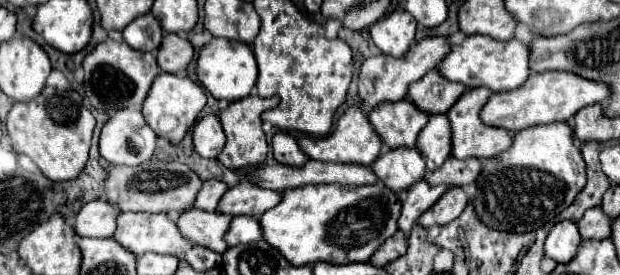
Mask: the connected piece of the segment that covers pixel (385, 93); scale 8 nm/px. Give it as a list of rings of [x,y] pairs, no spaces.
[[[424,37],[420,43],[414,43],[410,51],[406,51],[404,57],[388,57],[388,55],[376,55],[362,63],[360,75],[358,75],[358,97],[362,101],[362,111],[368,113],[370,109],[378,107],[384,101],[400,101],[404,99],[408,85],[422,79],[428,71],[436,69],[438,61],[444,59],[444,55],[450,51],[450,43],[446,37]]]

